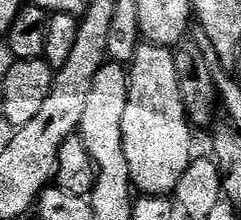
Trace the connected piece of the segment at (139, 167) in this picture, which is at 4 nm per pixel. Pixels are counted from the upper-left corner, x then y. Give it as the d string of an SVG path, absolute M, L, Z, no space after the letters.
M139 44L128 75L130 89L128 106L124 106L122 149L124 162L128 162L130 183L139 193L169 197L196 152L190 118L180 98L180 82L176 82L173 51L161 44Z

